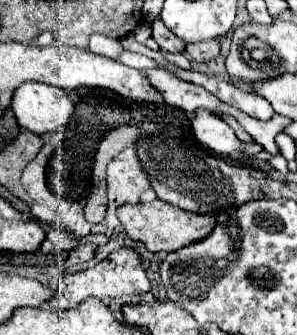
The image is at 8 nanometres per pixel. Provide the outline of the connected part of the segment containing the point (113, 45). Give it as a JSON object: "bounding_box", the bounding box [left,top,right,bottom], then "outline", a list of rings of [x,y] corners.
{"bounding_box":[90,34,123,59],"outline":[[[92,34],[90,36],[90,52],[100,54],[111,59],[117,59],[123,47],[118,39],[108,38],[108,36],[100,36],[100,34]]]}

